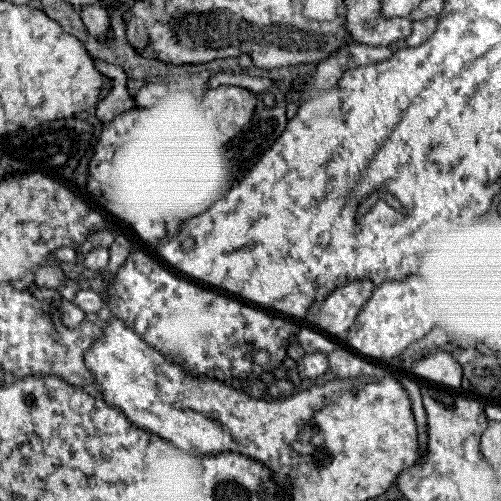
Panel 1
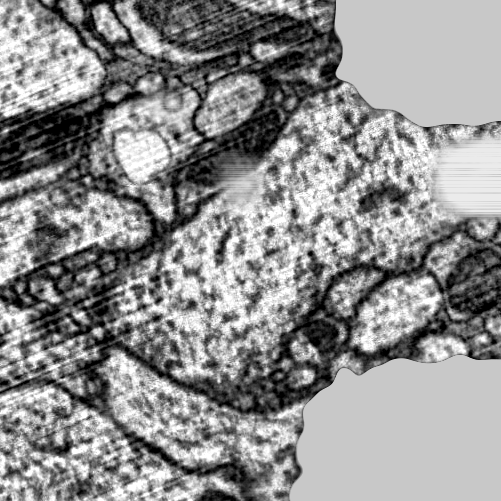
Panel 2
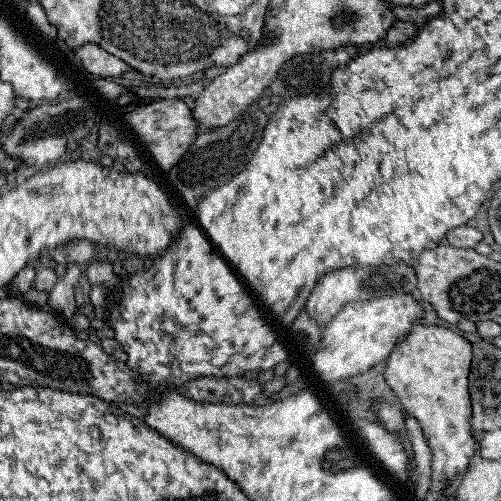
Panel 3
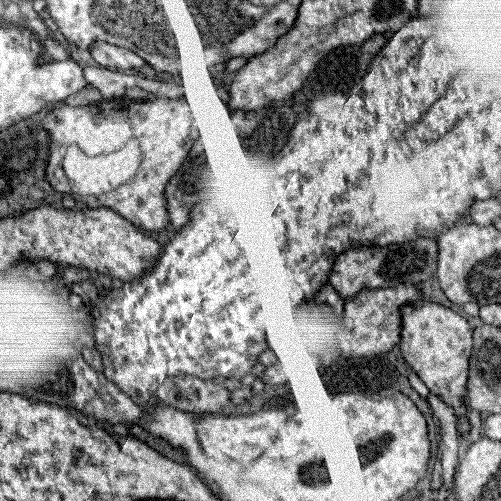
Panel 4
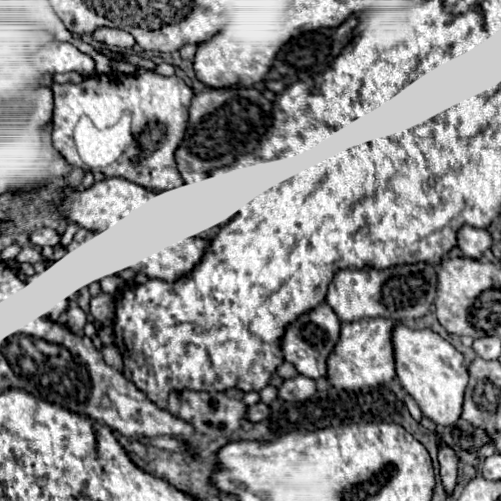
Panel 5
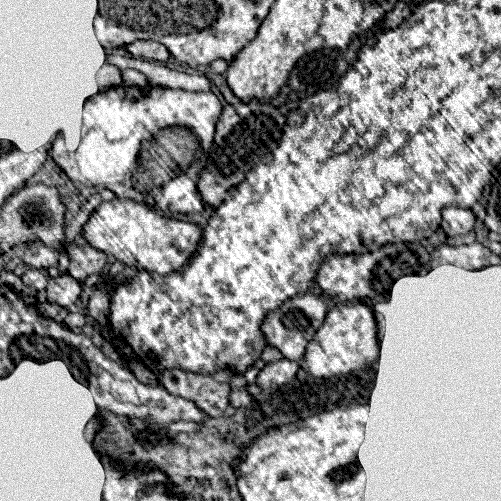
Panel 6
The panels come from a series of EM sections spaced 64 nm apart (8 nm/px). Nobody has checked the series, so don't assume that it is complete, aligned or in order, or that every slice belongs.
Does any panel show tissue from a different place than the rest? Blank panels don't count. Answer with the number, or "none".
none

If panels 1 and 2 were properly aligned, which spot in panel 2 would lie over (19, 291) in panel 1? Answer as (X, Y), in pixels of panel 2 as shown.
(12, 303)

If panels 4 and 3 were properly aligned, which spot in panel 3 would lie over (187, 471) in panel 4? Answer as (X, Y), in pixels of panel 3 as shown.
(206, 468)

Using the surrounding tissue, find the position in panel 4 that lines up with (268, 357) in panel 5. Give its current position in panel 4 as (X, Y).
(246, 343)

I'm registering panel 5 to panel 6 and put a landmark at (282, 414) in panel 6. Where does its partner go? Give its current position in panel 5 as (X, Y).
(300, 429)

